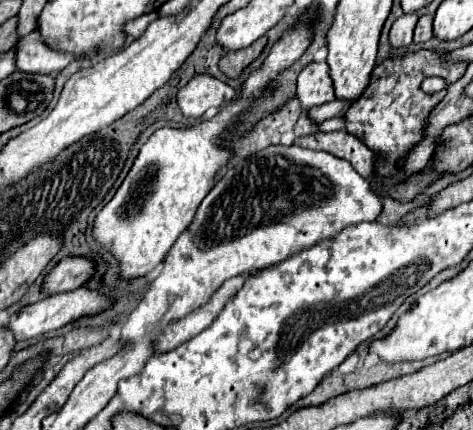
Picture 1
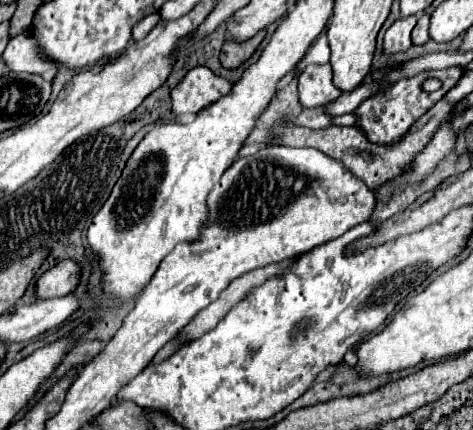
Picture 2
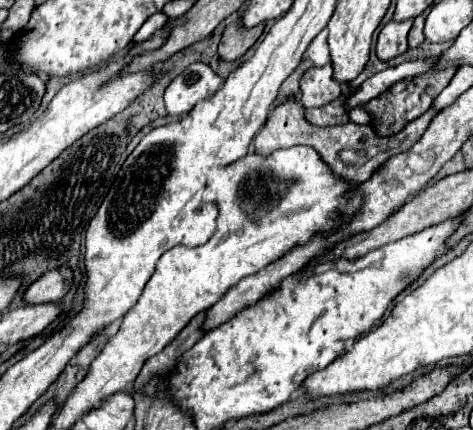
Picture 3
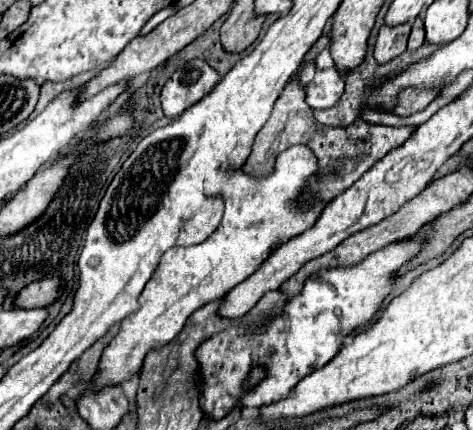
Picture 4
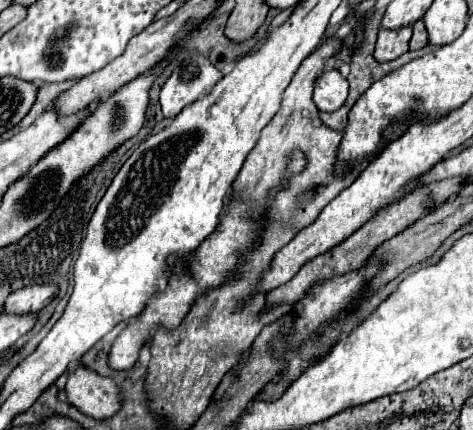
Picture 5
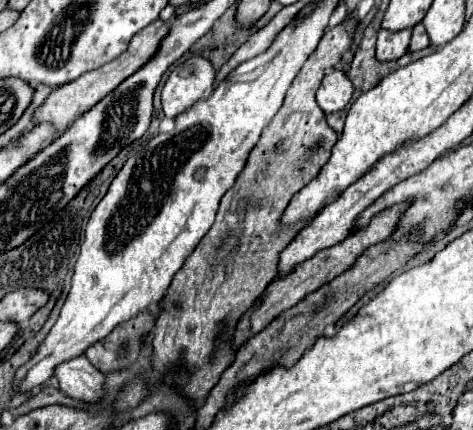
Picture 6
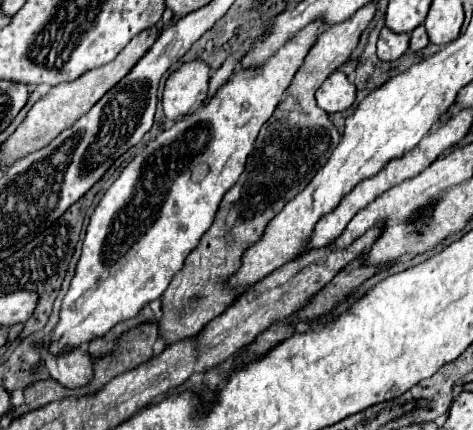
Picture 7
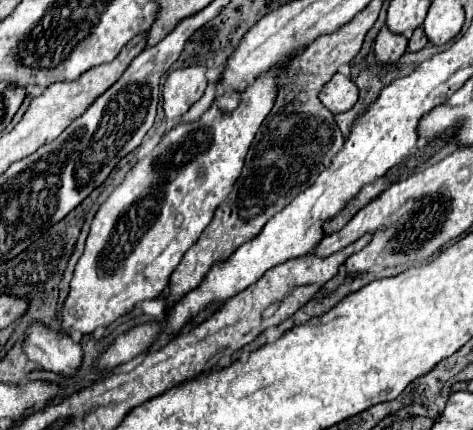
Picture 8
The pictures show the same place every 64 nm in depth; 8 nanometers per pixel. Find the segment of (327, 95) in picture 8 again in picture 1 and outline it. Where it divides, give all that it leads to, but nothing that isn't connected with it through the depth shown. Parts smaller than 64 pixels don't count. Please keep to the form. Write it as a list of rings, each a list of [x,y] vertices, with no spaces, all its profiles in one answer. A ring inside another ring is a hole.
[[[310,62],[300,74],[298,74],[298,88],[296,98],[300,104],[308,110],[312,106],[320,106],[326,102],[332,102],[334,86],[328,76],[328,64],[326,62]]]

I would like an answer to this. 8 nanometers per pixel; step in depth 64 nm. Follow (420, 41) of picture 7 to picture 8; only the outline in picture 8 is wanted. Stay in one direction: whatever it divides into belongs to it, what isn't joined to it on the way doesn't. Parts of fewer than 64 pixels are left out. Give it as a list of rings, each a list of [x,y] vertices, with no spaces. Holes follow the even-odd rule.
[[[420,26],[420,28],[416,28],[414,34],[412,34],[412,38],[410,38],[410,42],[408,42],[408,50],[410,50],[410,52],[418,52],[418,50],[422,50],[426,44],[428,44],[428,38],[426,38],[426,34],[424,34],[424,28]]]

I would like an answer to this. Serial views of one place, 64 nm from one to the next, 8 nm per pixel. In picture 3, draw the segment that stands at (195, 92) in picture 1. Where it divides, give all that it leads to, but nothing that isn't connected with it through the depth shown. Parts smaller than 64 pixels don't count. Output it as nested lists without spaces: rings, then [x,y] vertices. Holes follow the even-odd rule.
[[[202,62],[190,64],[166,88],[164,100],[166,100],[168,114],[182,116],[190,112],[196,106],[196,102],[206,100],[208,96],[216,94],[216,88],[220,88],[220,84],[224,84],[224,78],[220,78],[210,66]]]

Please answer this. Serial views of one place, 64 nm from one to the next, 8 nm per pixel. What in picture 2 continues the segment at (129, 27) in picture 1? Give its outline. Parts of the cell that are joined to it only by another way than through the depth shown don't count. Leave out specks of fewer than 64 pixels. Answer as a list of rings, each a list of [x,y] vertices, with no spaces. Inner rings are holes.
[[[159,12],[152,13],[150,16],[142,18],[142,20],[132,28],[132,36],[134,36],[134,40],[142,40],[142,38],[144,38],[144,36],[146,36],[146,34],[148,34],[156,25],[158,20],[160,20]]]

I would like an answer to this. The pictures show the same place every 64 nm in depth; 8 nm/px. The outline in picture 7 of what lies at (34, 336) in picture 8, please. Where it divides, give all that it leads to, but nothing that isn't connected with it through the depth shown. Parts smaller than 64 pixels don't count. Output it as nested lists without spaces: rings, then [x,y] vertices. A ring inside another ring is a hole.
[[[42,344],[38,350],[50,376],[58,380],[64,388],[84,388],[92,382],[94,370],[86,348],[76,348],[76,352],[72,350],[72,352],[66,352],[64,356],[48,354],[46,344]]]

